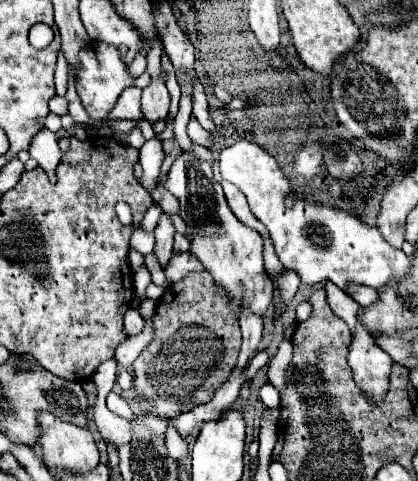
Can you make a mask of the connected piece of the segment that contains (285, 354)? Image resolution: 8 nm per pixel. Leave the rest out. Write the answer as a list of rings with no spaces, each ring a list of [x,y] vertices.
[[[282,340],[276,356],[270,360],[270,366],[268,366],[268,380],[270,380],[270,384],[276,386],[276,390],[280,390],[284,386],[284,376],[286,376],[286,368],[288,368],[290,360],[292,360],[292,342]]]

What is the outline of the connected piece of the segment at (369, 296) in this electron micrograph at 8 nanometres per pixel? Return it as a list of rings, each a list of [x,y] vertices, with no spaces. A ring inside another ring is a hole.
[[[348,288],[348,294],[350,294],[362,308],[366,308],[366,306],[370,306],[370,304],[376,302],[376,290],[372,290],[372,288]]]

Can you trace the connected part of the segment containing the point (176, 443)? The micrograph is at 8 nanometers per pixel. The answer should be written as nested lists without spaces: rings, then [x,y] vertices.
[[[168,428],[165,436],[167,456],[178,462],[182,462],[188,456],[188,442],[174,428]]]

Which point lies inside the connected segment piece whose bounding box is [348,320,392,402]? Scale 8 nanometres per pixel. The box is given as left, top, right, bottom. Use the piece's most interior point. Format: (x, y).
(370, 364)

